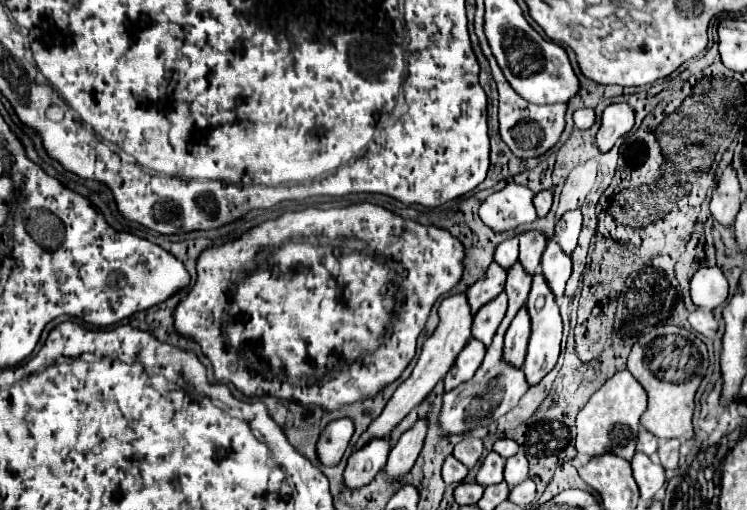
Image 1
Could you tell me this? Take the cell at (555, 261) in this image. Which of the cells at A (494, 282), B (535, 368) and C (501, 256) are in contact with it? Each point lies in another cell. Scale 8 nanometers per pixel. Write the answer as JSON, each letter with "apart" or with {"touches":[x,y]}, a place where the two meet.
{"A":"apart","B":{"touches":[547,283]},"C":"apart"}

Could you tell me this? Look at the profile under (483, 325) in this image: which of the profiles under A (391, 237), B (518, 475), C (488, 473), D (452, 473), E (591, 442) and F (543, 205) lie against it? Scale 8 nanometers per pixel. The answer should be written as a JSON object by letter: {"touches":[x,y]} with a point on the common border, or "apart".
{"A":"apart","B":"apart","C":"apart","D":"apart","E":"apart","F":"apart"}

